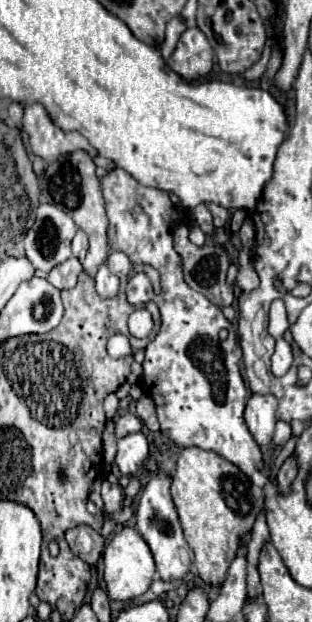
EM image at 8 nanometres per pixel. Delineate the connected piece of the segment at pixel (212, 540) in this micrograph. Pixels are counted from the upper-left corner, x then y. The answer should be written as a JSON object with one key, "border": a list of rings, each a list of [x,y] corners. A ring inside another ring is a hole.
{"border":[[[190,447],[190,449],[180,451],[180,455],[178,455],[176,473],[172,477],[172,499],[174,499],[176,511],[180,515],[184,537],[186,537],[190,549],[194,551],[194,565],[200,573],[202,581],[208,585],[220,587],[226,581],[226,571],[230,569],[230,563],[236,559],[238,547],[242,547],[242,543],[248,545],[252,525],[262,507],[260,499],[256,495],[252,495],[250,479],[236,465],[222,459],[214,451]]]}

